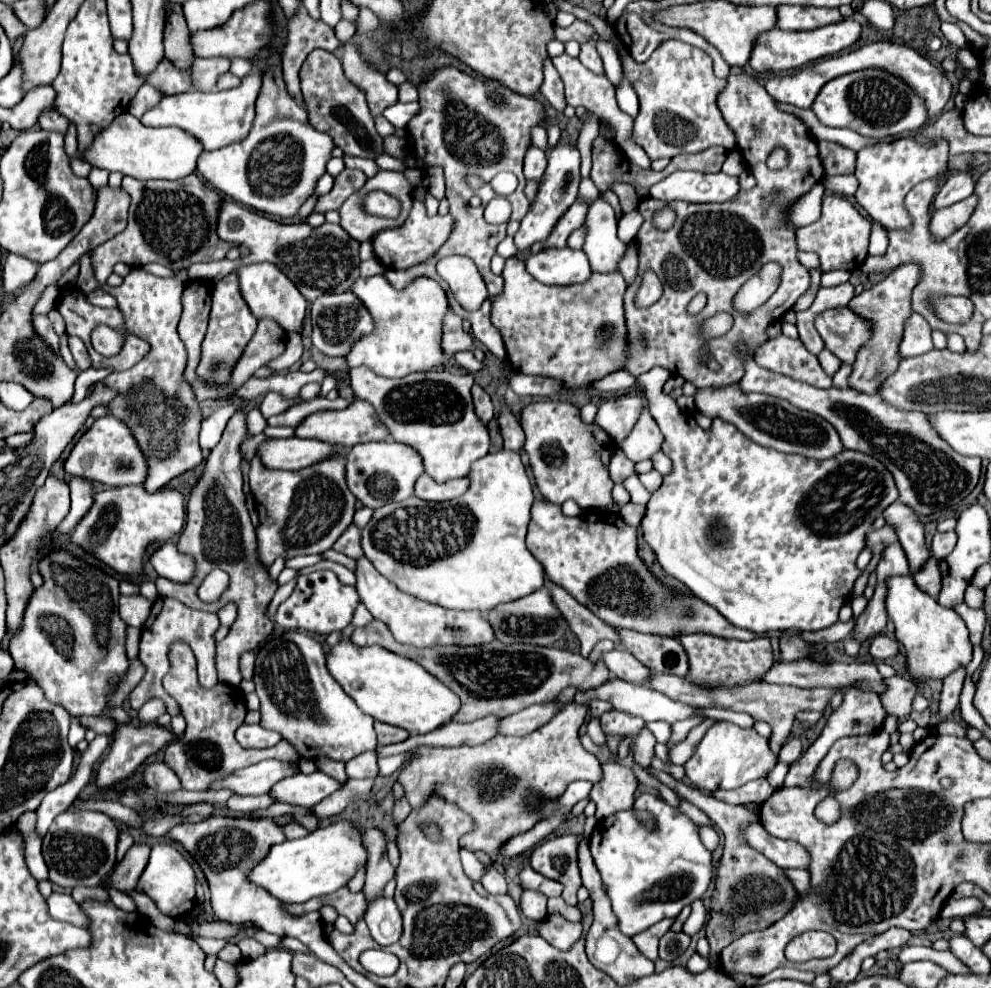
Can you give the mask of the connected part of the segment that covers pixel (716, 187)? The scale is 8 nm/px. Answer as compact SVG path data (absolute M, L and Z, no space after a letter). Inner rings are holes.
M675 171L663 181L651 187L651 197L669 201L687 201L687 203L723 203L733 199L739 193L739 177L729 177L727 173L697 173L697 171Z

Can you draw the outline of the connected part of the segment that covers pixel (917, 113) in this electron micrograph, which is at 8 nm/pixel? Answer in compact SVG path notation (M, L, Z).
M879 69L841 75L825 83L811 109L823 125L853 129L867 137L887 137L903 131L917 131L927 121L923 101L919 101L919 97L915 97L915 93L911 93L903 81Z

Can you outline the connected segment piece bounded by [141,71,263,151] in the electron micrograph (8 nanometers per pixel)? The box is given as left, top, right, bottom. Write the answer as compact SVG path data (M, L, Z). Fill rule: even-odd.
M253 71L241 79L241 85L237 89L227 89L227 91L187 91L179 95L167 95L161 99L161 103L153 109L149 109L143 117L141 123L149 127L163 127L163 125L175 125L181 127L183 131L189 131L191 135L199 137L203 141L205 151L221 149L227 147L235 141L243 141L255 119L255 101L261 91L263 83L263 73Z

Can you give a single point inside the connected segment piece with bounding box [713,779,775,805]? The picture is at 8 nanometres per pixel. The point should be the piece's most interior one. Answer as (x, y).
(757, 791)

